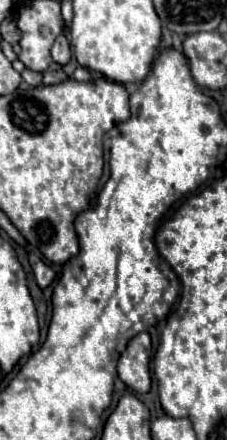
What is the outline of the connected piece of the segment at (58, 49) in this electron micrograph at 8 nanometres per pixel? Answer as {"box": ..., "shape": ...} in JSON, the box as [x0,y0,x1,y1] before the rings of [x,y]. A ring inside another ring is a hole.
{"box":[52,34,70,64],"shape":[[[60,34],[52,44],[52,58],[58,64],[66,64],[70,60],[70,44],[64,34]]]}

